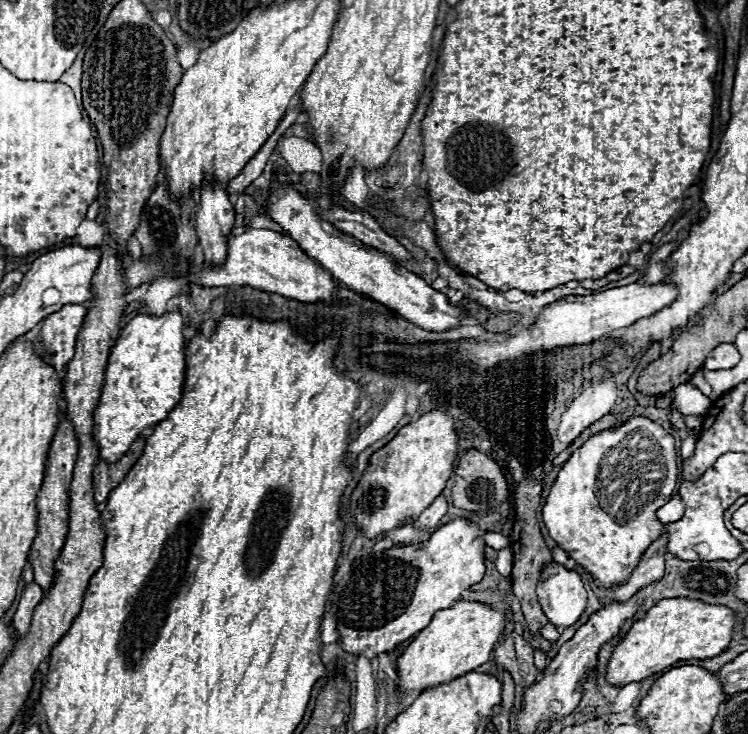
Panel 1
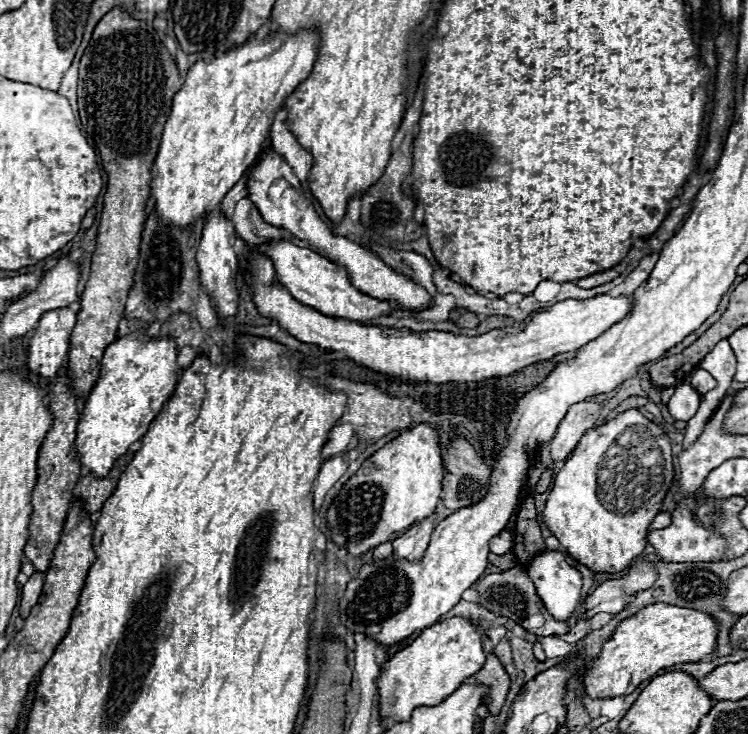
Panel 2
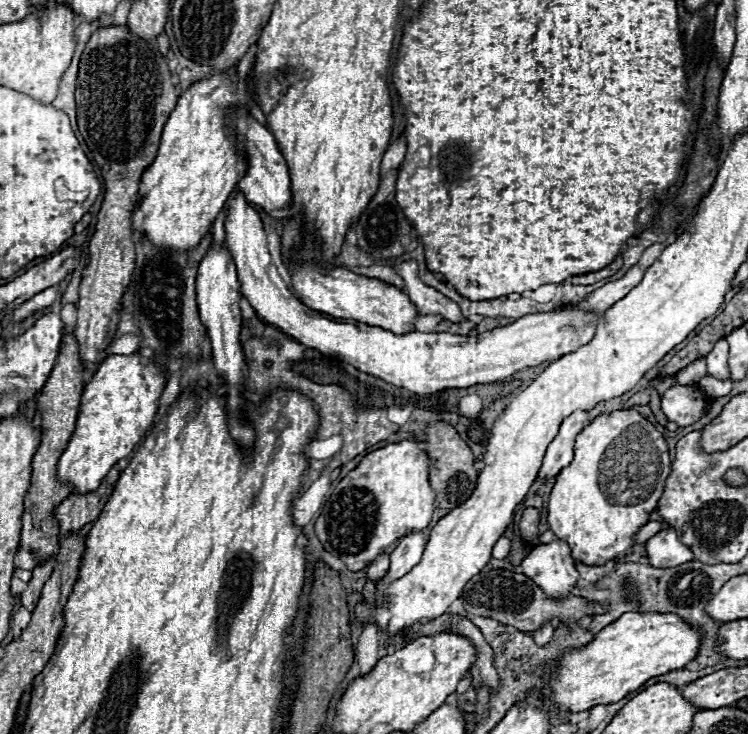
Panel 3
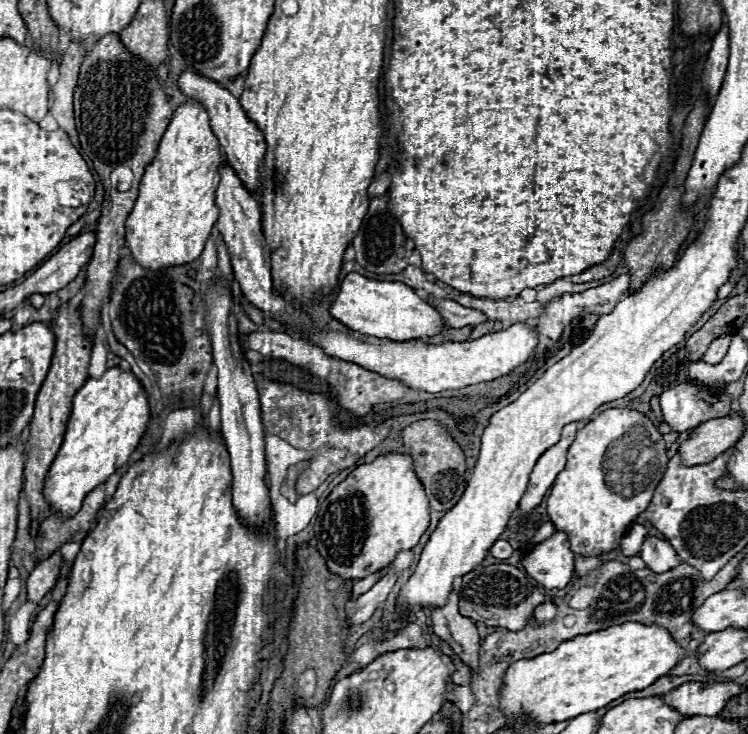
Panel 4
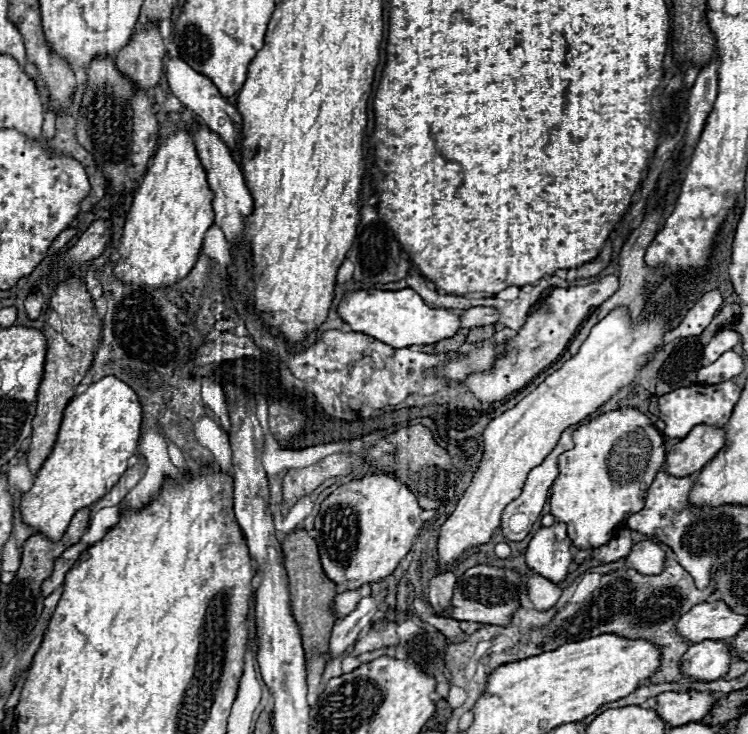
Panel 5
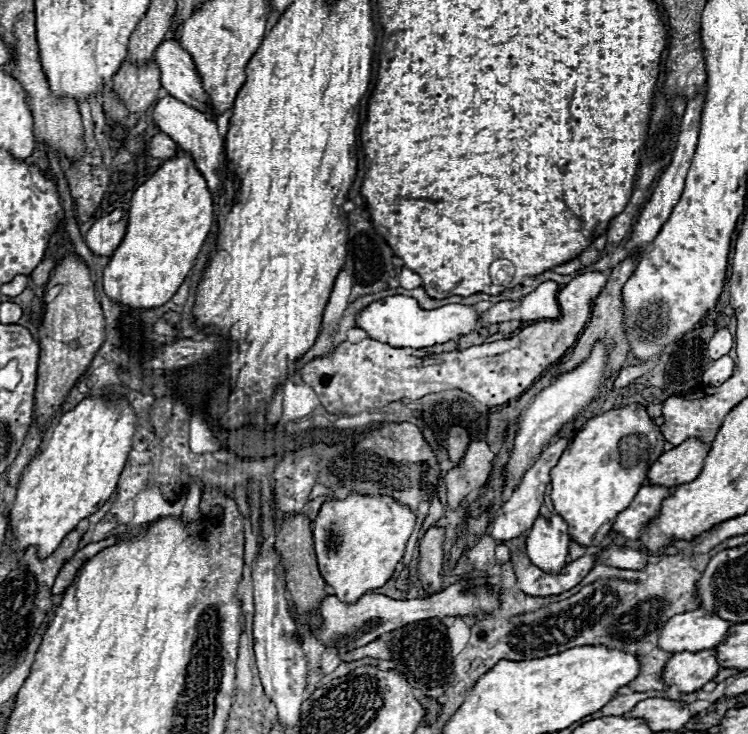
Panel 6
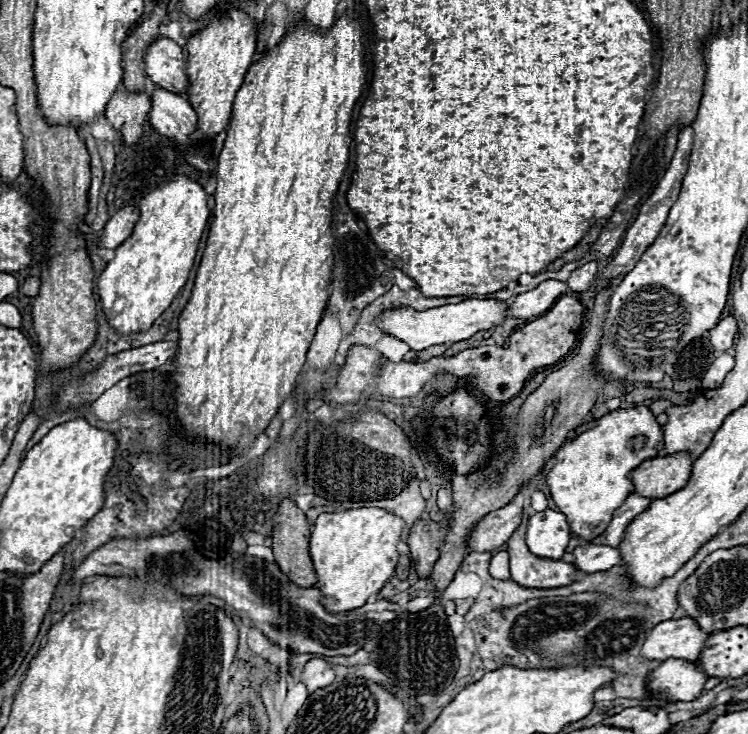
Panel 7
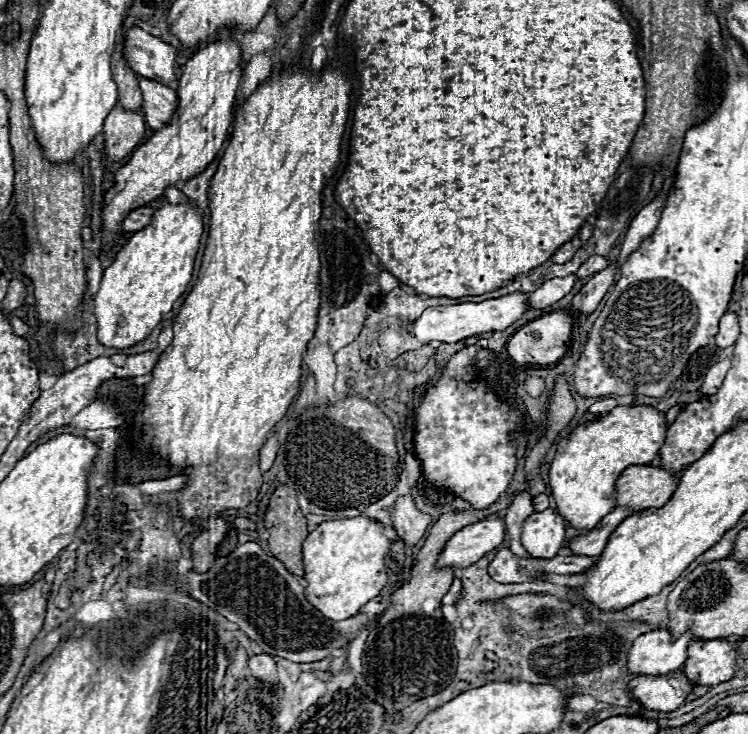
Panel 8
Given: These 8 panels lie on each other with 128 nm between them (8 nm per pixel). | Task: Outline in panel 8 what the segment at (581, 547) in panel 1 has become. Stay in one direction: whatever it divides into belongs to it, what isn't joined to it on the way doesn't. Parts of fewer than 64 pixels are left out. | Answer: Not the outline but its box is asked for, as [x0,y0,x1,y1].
[550,406,668,530]

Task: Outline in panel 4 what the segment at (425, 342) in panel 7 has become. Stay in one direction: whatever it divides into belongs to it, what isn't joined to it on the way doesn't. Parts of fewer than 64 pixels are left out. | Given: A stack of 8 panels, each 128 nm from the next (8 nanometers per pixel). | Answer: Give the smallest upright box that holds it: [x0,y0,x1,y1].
[330,274,444,342]

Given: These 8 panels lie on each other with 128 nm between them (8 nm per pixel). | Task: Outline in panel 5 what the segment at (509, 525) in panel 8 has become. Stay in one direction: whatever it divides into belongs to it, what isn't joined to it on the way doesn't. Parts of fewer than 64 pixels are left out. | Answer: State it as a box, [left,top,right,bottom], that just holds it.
[526,528,632,610]

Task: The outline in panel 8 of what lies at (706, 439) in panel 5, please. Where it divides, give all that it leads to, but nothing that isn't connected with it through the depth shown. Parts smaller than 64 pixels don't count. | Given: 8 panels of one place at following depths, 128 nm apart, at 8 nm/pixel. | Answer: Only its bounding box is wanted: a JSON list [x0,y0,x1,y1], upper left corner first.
[616,466,680,512]

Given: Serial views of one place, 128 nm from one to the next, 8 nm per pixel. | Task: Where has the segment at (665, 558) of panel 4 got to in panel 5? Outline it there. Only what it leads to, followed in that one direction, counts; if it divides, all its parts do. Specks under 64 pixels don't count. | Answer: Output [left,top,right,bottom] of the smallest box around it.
[626,542,664,574]

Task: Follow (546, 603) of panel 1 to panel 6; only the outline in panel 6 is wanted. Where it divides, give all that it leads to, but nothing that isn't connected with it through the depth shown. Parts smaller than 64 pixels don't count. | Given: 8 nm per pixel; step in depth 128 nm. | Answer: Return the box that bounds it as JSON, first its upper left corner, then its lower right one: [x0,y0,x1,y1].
[526,512,568,572]

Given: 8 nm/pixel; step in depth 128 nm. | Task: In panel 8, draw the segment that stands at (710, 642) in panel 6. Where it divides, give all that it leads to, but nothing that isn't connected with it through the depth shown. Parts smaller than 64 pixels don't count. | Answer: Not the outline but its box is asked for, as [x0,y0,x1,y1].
[626,630,690,676]

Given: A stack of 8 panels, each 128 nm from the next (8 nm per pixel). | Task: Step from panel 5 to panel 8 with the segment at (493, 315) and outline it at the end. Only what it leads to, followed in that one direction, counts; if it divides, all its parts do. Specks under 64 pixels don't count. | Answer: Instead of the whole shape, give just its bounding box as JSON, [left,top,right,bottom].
[528,274,576,308]

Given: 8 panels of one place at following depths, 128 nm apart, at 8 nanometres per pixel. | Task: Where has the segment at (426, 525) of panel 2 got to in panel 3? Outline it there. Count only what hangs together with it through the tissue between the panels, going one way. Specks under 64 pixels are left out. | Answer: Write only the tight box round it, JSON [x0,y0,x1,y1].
[380,532,426,584]

